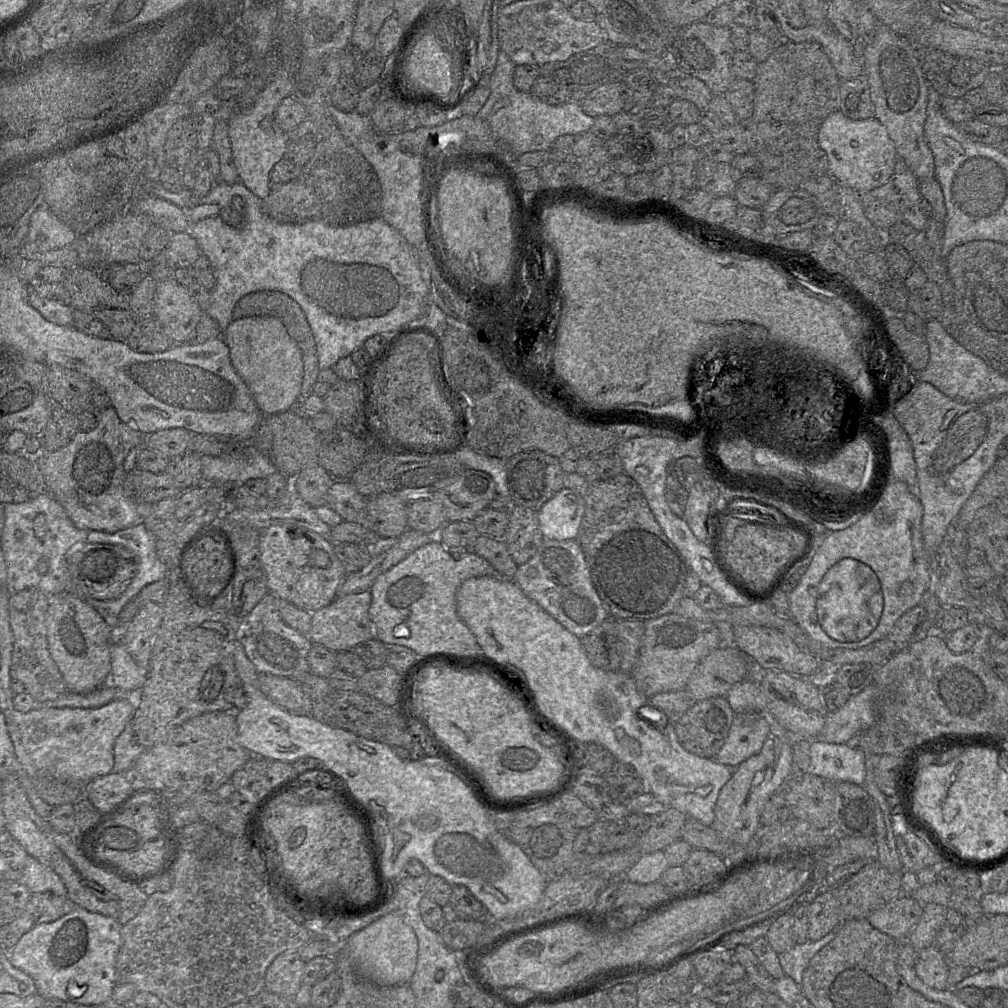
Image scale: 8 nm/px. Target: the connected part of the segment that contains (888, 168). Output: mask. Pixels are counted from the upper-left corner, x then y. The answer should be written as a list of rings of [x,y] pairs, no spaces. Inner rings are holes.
[[[836,110],[822,122],[818,144],[828,158],[828,174],[841,185],[864,193],[878,188],[891,179],[897,151],[884,125],[875,117],[852,120]]]

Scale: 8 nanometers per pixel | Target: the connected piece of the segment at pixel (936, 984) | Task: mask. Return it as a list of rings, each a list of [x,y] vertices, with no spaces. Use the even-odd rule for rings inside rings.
[[[934,944],[918,952],[913,968],[925,985],[937,990],[948,989],[949,967],[945,962],[945,952]]]

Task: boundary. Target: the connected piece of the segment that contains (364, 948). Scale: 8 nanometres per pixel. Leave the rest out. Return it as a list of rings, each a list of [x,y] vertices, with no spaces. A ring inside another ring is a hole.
[[[388,914],[354,933],[346,942],[347,957],[355,973],[379,986],[409,984],[417,964],[418,940],[412,927],[399,916]]]

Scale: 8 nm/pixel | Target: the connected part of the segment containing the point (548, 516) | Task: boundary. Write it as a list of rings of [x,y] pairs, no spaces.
[[[563,488],[537,512],[544,538],[559,541],[577,539],[584,512],[583,496]]]

